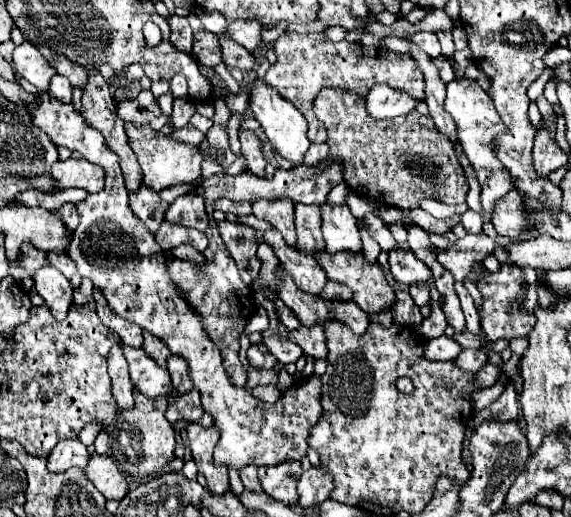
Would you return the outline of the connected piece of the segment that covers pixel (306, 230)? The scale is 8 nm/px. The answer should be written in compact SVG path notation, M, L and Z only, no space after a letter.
M295 204L295 230L297 248L307 254L325 250L325 240L321 236L321 208L317 204Z

